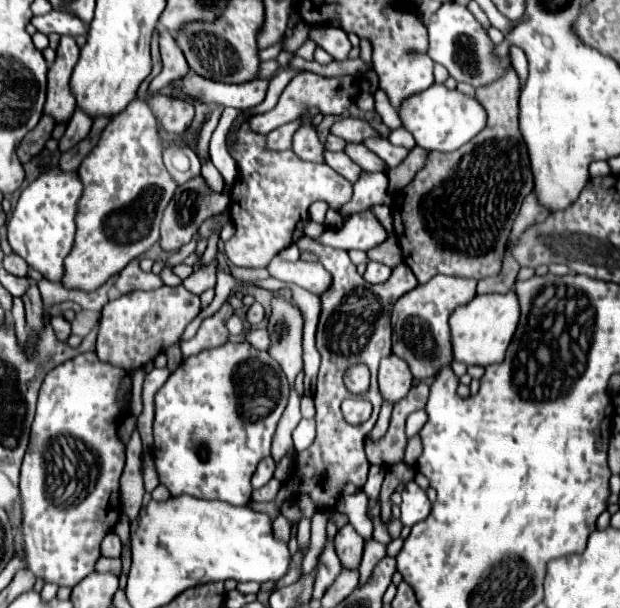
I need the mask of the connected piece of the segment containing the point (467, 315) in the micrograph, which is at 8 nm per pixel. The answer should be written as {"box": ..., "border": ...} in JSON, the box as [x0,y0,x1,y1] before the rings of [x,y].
{"box":[450,291,518,367],"border":[[[514,291],[504,295],[476,295],[472,301],[458,305],[450,315],[450,341],[454,349],[454,361],[480,367],[502,363],[506,347],[516,331],[518,317],[518,297]]]}

